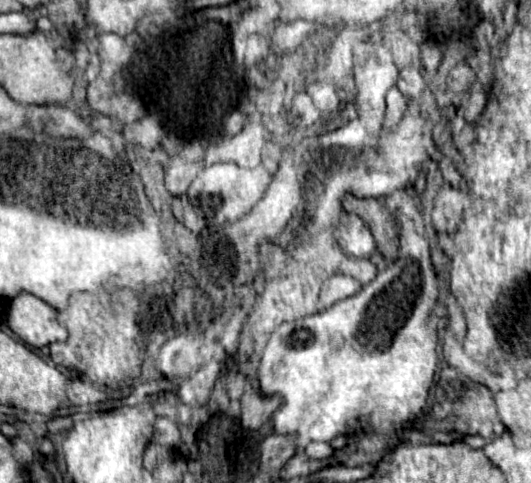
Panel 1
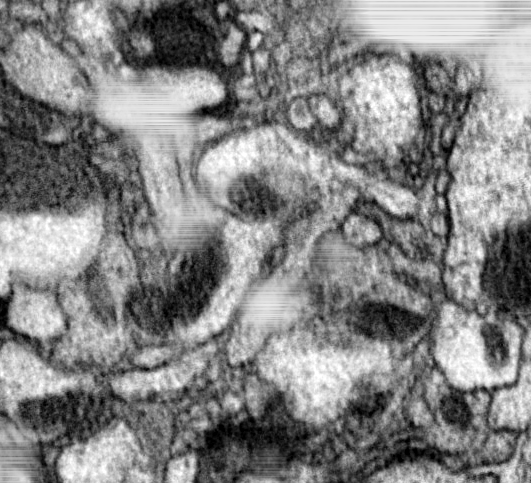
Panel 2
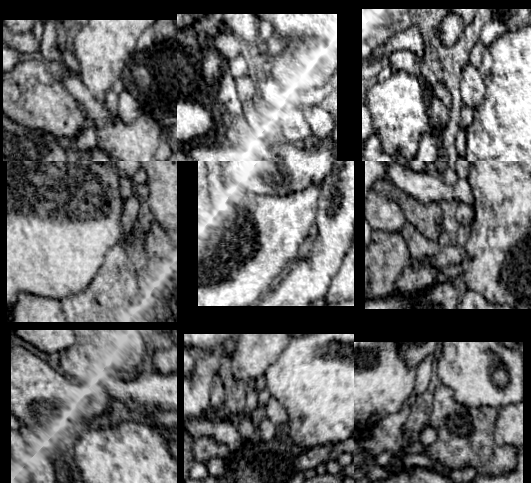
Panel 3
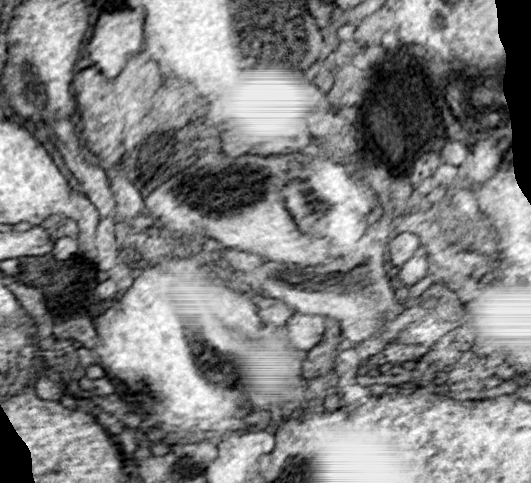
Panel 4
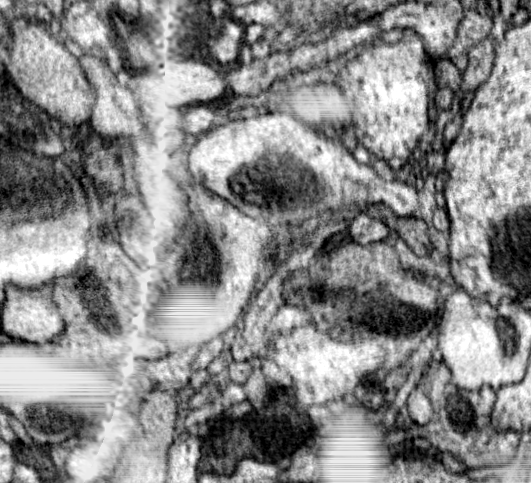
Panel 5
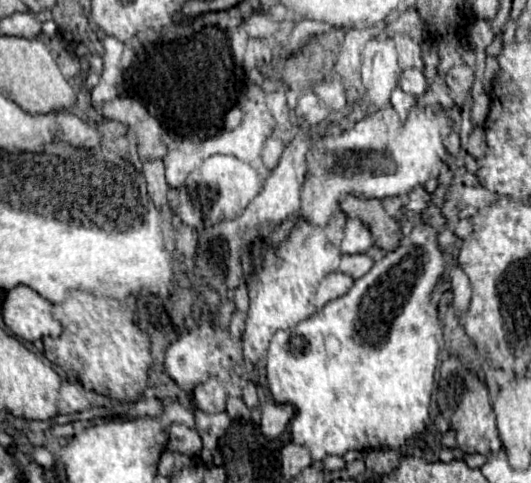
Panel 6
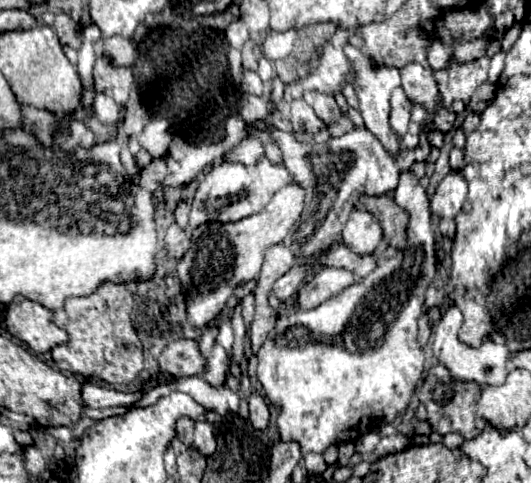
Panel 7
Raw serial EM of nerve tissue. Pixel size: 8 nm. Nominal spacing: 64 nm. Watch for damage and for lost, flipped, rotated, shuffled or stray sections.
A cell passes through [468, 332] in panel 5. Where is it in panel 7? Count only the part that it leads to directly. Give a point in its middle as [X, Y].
[484, 364]

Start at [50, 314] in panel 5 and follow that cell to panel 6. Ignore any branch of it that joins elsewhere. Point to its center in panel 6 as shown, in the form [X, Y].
[26, 314]

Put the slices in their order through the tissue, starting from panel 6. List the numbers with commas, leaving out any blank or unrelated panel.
6, 1, 7, 4, 3, 2, 5

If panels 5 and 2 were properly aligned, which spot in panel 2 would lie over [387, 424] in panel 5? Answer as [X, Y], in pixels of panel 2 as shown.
[382, 427]

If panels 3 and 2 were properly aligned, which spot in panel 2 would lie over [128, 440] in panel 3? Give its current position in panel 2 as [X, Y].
[106, 436]

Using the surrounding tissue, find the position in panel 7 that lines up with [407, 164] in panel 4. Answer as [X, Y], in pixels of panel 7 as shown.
[231, 89]

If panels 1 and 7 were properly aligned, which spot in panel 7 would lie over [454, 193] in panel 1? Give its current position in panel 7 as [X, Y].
[461, 178]

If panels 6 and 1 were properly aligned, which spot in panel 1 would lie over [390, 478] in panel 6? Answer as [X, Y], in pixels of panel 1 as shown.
[385, 461]

